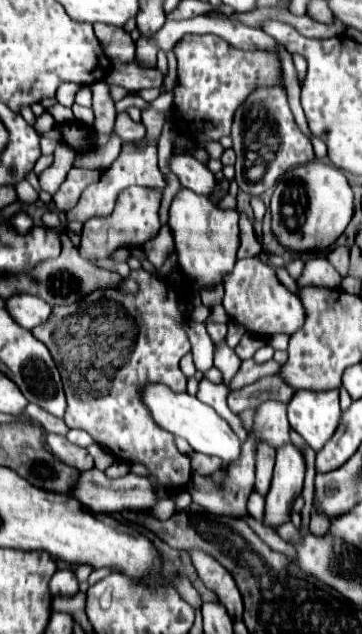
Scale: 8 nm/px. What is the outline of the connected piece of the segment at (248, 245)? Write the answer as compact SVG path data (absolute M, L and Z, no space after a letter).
M246 216L240 218L240 240L242 240L242 246L238 250L238 258L250 258L262 252L262 246L258 244L256 234L252 230L252 222Z

